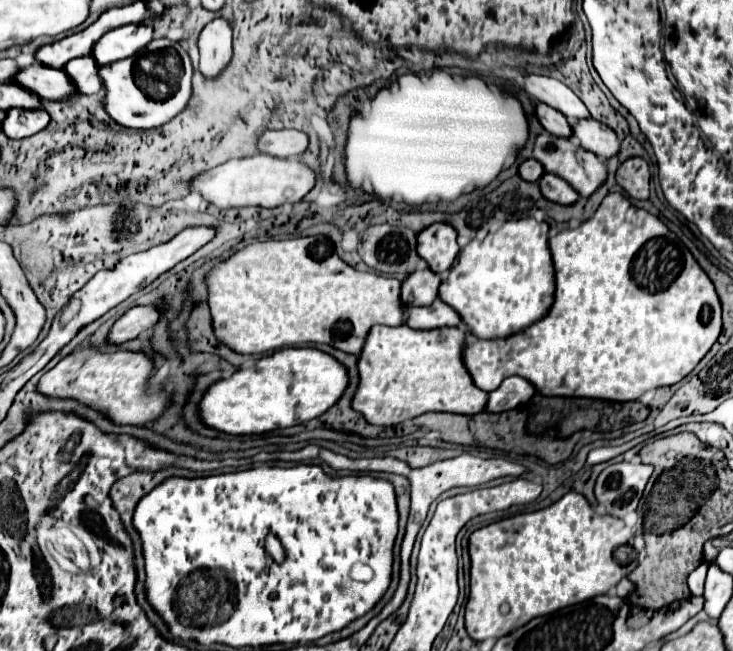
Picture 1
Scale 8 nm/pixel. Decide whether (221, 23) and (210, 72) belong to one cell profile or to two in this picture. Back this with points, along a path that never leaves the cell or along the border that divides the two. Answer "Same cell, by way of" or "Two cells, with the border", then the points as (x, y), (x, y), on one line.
Same cell, by way of (216, 63)

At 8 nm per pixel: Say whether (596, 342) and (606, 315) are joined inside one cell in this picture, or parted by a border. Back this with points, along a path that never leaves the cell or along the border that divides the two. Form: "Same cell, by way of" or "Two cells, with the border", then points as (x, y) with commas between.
Same cell, by way of (597, 336)

